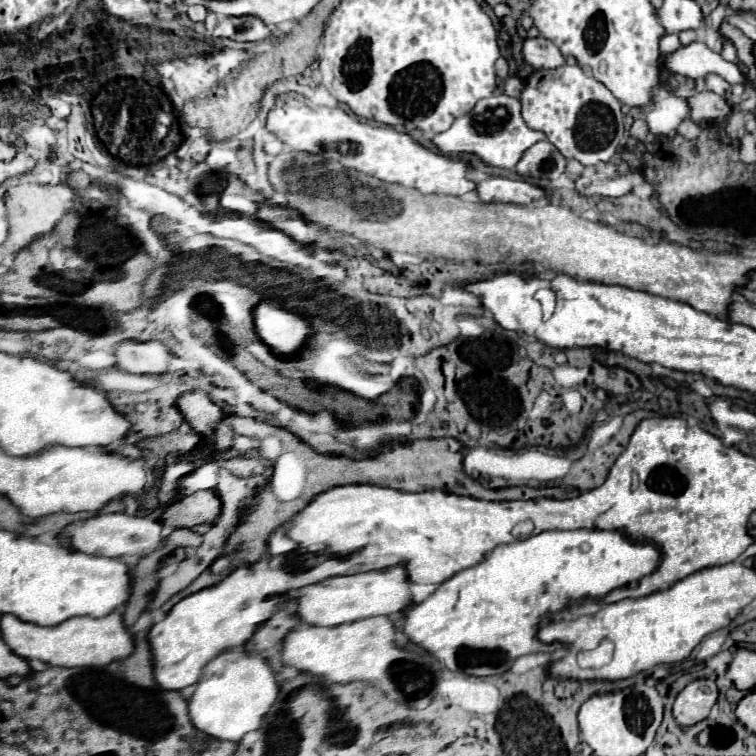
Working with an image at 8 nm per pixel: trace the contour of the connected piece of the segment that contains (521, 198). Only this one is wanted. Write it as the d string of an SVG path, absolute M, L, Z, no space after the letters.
M508 177L480 181L476 191L478 191L480 201L486 201L486 203L532 205L548 197L548 191L544 187L522 181L522 179L508 179Z

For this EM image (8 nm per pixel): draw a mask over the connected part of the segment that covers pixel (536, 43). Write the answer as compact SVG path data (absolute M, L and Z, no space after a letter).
M544 37L526 39L522 53L524 53L524 59L536 69L556 69L566 63L560 49L556 49L556 45L552 45L552 41Z

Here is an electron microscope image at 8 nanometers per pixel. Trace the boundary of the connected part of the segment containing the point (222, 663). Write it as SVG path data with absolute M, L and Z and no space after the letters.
M242 647L222 653L204 667L198 689L190 697L192 723L222 741L238 743L246 733L262 725L264 715L270 711L280 695L280 681L272 663L260 653L248 653Z

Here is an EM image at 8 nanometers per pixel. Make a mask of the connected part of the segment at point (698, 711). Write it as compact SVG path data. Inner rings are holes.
M712 679L688 683L674 701L674 717L680 725L696 725L708 717L718 699L718 687Z

